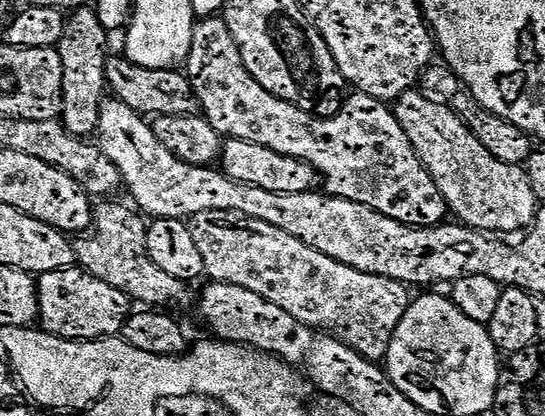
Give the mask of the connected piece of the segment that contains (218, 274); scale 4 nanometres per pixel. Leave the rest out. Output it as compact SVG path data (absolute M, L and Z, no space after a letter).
M215 212L206 213L195 218L191 231L194 243L198 245L199 251L202 251L204 273L212 276L213 282L246 287L246 291L254 291L254 295L262 295L262 299L282 307L282 311L294 315L294 319L309 325L311 329L317 331L344 329L344 333L342 332L344 344L361 353L367 361L380 363L387 358L394 331L400 320L404 318L404 312L408 310L410 304L409 290L404 283L366 274L342 262L336 262L329 255L307 246L294 235L279 230L270 223L243 215L217 216Z

